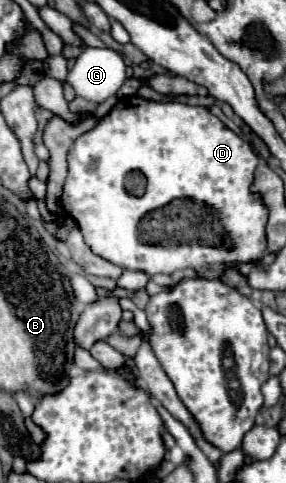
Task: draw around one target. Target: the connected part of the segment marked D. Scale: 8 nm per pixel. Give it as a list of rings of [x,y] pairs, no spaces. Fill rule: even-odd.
[[[139,95],[123,97],[91,131],[75,139],[67,163],[69,171],[61,195],[63,215],[77,221],[83,239],[93,253],[123,269],[135,269],[147,275],[171,275],[185,269],[197,271],[205,263],[247,263],[265,255],[267,211],[259,195],[249,191],[257,167],[257,155],[249,143],[227,129],[205,107],[193,107],[179,101],[157,103]],[[133,171],[147,179],[141,197],[125,191],[125,181],[129,181],[129,173]]]

